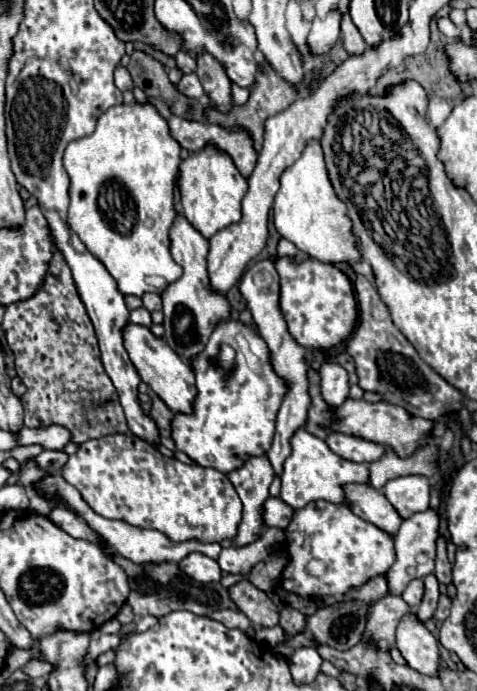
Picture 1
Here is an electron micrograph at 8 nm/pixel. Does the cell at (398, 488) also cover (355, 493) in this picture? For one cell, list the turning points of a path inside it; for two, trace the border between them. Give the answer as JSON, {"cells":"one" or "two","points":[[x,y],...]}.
{"cells":"two","points":[[383,491],[384,496],[386,496],[386,498],[390,501],[390,504],[394,506],[396,512],[398,512],[398,514],[403,519]]}

